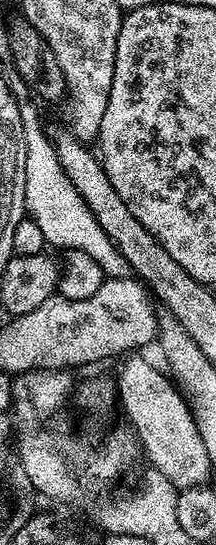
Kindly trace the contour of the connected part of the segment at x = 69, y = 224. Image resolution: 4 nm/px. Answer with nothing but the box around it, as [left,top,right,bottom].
[18,108,127,278]

